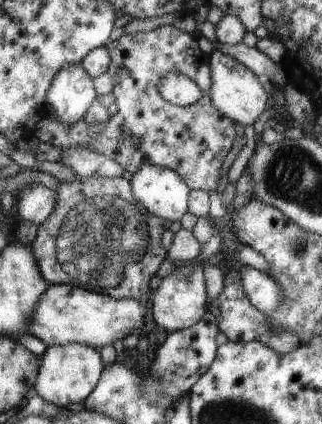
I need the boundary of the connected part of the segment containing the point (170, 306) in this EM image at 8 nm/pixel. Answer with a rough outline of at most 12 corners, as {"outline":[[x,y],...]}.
{"outline":[[177,263],[151,298],[163,334],[206,314],[202,263]]}

